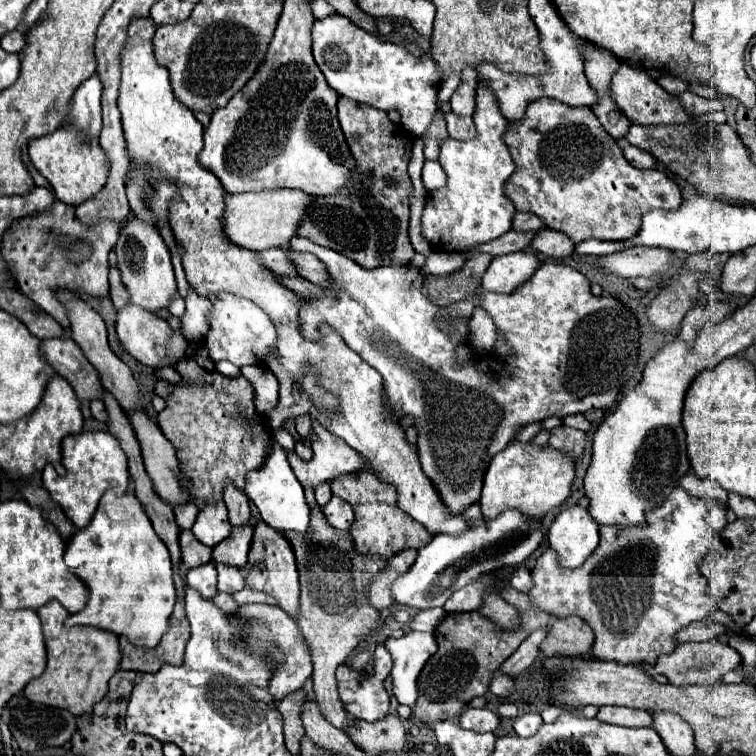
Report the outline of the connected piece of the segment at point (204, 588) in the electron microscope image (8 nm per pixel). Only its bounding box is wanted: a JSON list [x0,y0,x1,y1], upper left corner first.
[186,562,218,600]

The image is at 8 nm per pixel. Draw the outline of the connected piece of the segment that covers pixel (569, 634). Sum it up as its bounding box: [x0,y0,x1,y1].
[540,616,594,656]

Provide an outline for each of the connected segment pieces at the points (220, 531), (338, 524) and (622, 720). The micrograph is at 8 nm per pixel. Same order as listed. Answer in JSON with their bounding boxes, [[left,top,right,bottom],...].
[[192,502,230,548],[322,496,354,530],[598,706,652,728]]

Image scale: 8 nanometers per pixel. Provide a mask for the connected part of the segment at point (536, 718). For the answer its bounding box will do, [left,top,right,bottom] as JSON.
[514,712,542,736]

